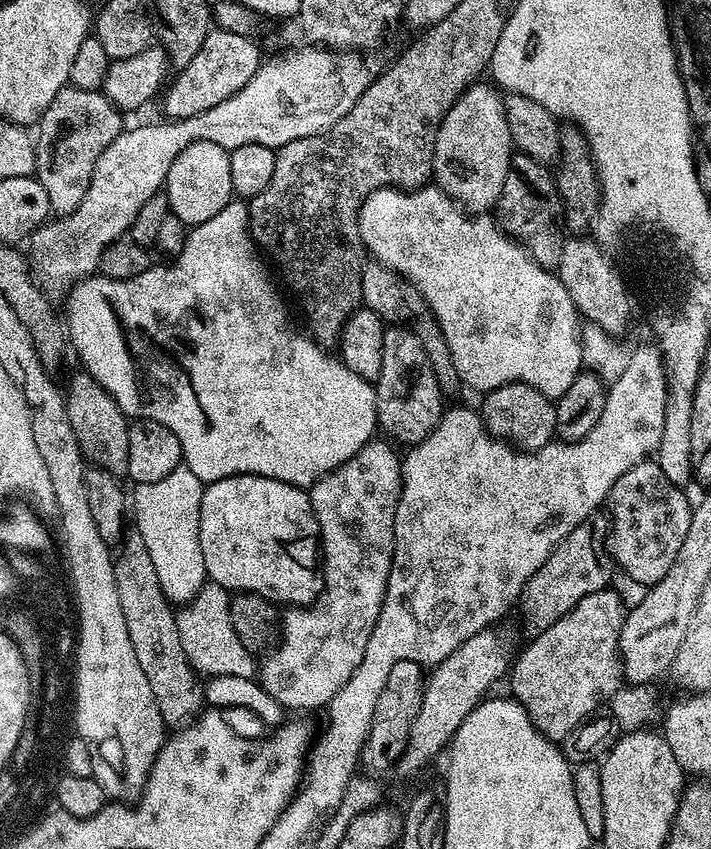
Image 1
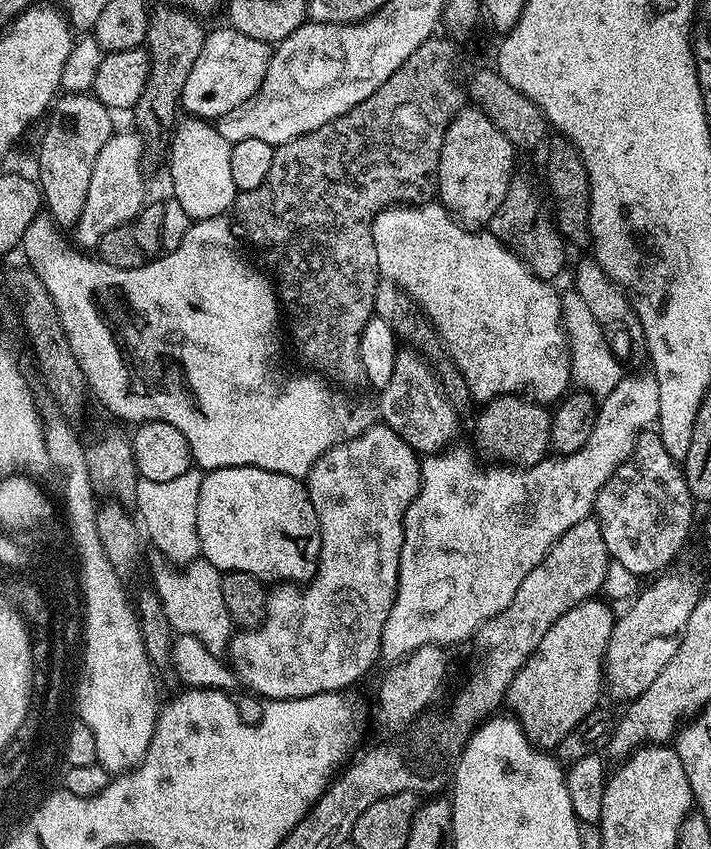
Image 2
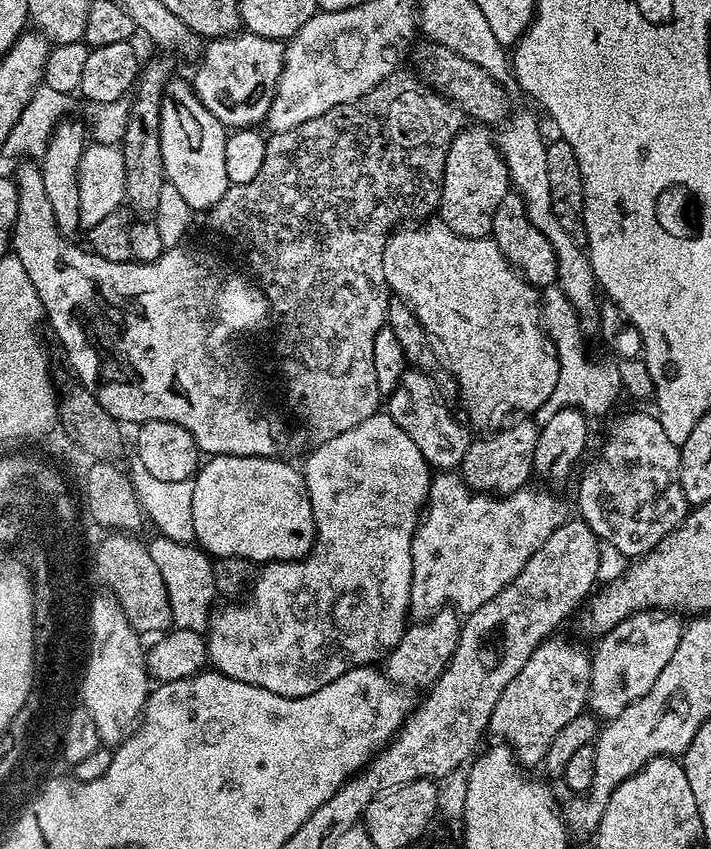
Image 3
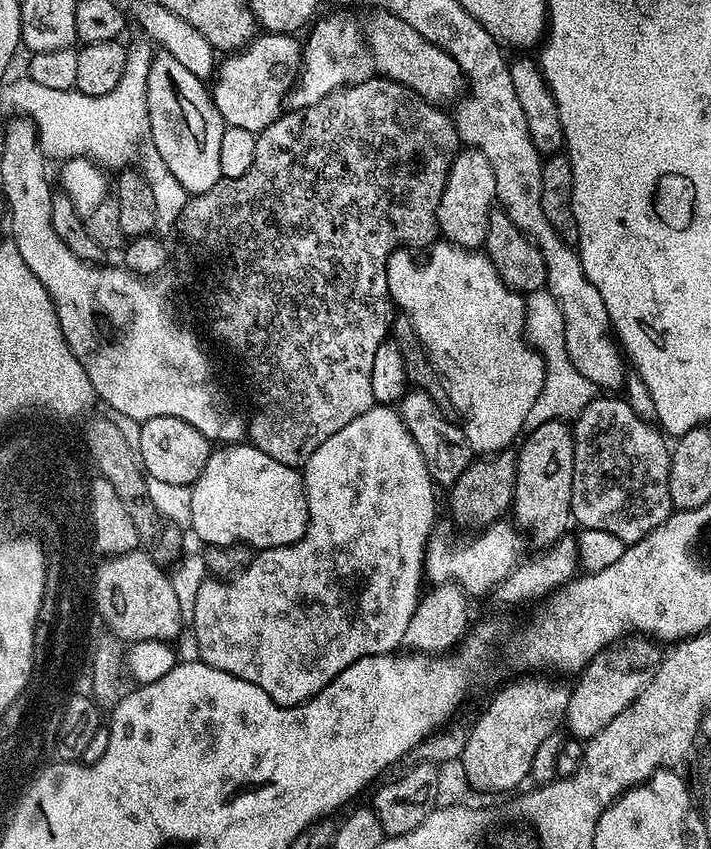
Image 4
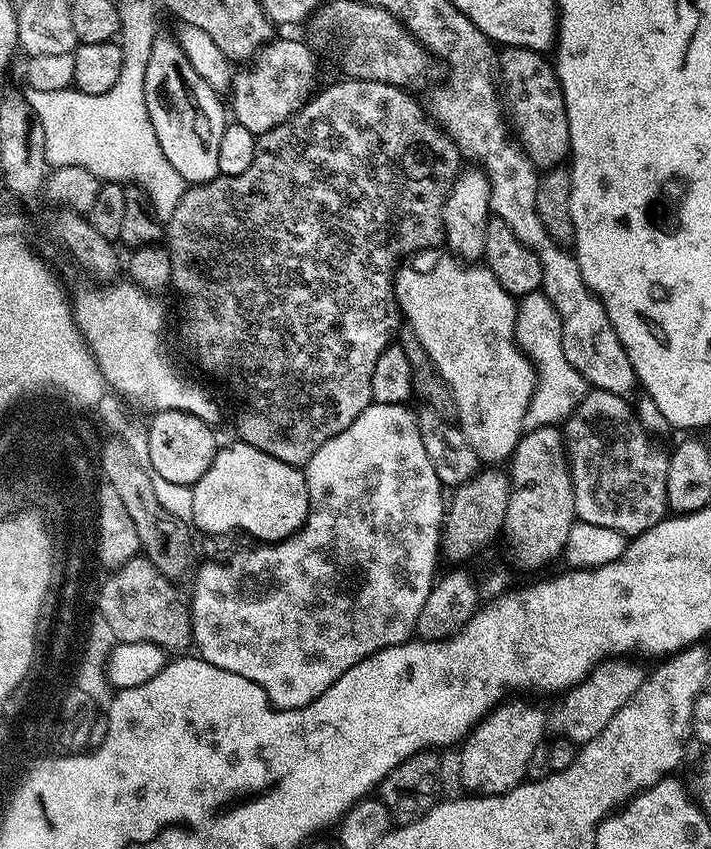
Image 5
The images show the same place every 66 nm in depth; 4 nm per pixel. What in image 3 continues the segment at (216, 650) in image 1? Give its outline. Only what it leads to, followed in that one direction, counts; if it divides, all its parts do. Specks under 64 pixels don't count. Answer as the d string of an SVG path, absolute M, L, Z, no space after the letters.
M159 534L155 535L154 539L149 539L147 545L150 558L157 563L158 570L162 573L162 580L166 583L173 625L201 633L207 627L214 606L212 602L216 600L213 559L197 545L176 543Z

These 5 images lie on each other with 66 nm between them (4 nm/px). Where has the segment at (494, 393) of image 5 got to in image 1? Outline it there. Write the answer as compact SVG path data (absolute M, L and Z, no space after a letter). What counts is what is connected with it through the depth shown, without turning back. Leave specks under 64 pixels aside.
M425 186L423 188L413 188L405 190L403 188L379 188L376 192L370 193L360 204L358 214L358 230L364 243L365 249L374 255L375 263L385 264L390 270L394 270L400 276L404 276L412 285L426 298L438 326L442 326L442 334L446 338L446 346L450 346L450 358L458 370L461 381L468 384L477 394L483 394L494 390L498 386L506 386L517 380L523 384L529 384L537 388L542 394L546 394L552 401L559 400L562 394L566 394L566 389L570 387L574 378L582 370L584 359L582 358L582 342L580 341L580 329L582 327L582 317L576 311L574 302L571 301L570 294L563 286L555 271L538 266L534 258L524 248L521 248L512 237L508 236L500 229L499 223L488 214L469 214L461 208L456 201L451 200L442 189L435 186Z

